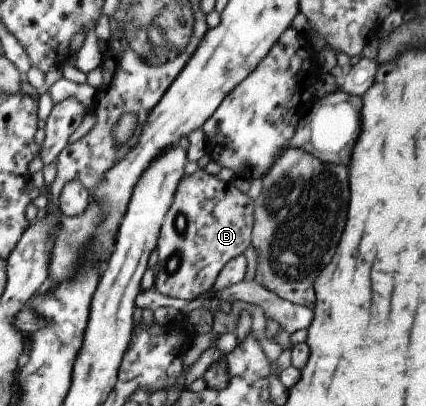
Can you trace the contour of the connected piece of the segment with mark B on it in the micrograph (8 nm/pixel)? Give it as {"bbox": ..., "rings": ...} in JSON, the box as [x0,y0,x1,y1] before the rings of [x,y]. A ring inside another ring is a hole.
{"bbox":[154,169,254,301],"rings":[[[204,169],[183,176],[174,195],[173,203],[165,214],[157,242],[158,261],[155,266],[154,289],[168,295],[191,301],[214,287],[219,272],[226,263],[243,254],[249,247],[254,226],[254,199]]]}

